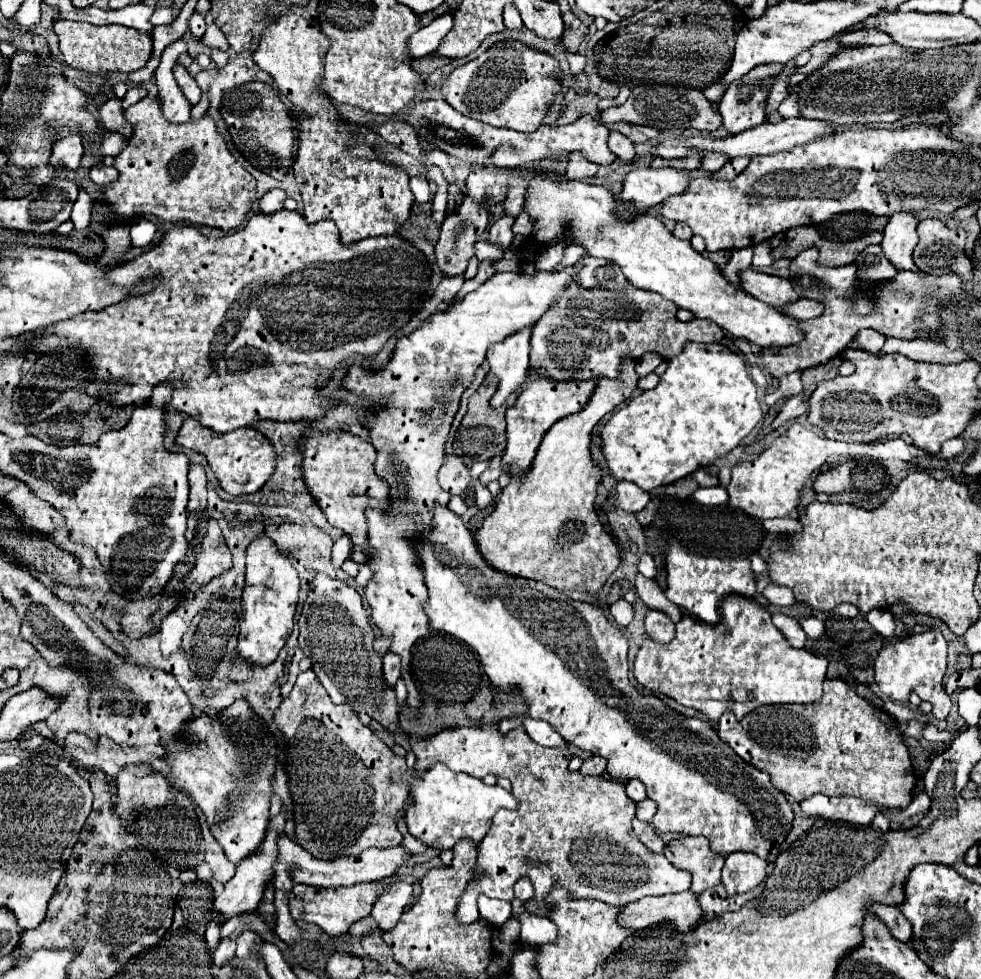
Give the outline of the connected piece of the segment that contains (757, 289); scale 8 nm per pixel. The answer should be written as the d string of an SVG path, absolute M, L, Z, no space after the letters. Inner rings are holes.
M752 267L740 271L738 277L740 277L740 287L748 295L752 295L768 305L784 305L784 303L798 299L798 293L790 285L790 279L760 273L760 271L754 271Z

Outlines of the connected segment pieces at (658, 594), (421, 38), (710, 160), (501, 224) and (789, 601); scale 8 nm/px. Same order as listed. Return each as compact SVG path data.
M642 573L636 575L636 593L638 593L638 597L644 601L644 605L646 605L648 609L656 609L656 611L666 613L674 623L680 621L682 611L680 611L676 605L672 605L672 603L664 597L662 589L660 589L652 579L646 579Z
M444 13L436 17L428 27L422 27L412 35L412 41L408 43L408 51L412 57L424 57L428 53L434 53L442 39L452 31L454 17L450 13Z
M706 153L704 161L702 161L702 169L706 169L706 171L718 171L718 169L722 169L724 163L728 163L728 155Z
M502 215L498 217L492 227L488 229L488 241L494 243L494 245L500 245L500 247L510 247L512 243L512 223L514 223L514 217L508 217L508 215Z
M770 583L766 589L764 589L764 597L772 603L772 605L778 605L778 607L786 607L786 605L794 605L796 599L794 599L794 593L788 589L788 587L780 587L776 583Z

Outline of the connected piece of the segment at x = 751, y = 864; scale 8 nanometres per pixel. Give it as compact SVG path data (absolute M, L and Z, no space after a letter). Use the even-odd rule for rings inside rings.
M732 853L722 869L722 885L728 895L752 891L766 877L768 863L754 853Z

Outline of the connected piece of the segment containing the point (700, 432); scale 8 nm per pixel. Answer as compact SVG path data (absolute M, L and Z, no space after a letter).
M688 341L676 357L668 359L668 369L664 375L660 375L660 383L654 389L642 391L638 397L634 397L600 429L602 451L610 473L618 481L634 481L644 491L650 491L654 487L688 477L696 469L726 455L746 435L750 435L762 417L764 415L756 397L756 385L742 355L720 343L700 345Z

